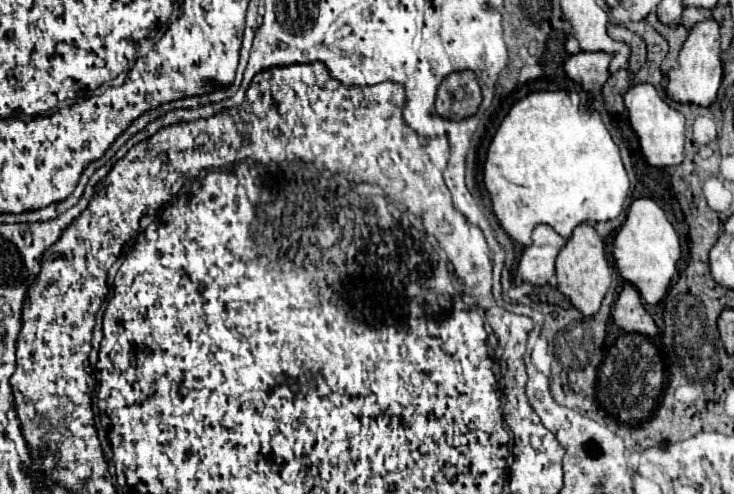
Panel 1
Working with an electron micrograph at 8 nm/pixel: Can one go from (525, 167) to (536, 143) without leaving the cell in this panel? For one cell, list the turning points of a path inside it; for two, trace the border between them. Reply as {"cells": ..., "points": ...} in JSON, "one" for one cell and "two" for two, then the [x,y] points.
{"cells":"one","points":[[537,158]]}

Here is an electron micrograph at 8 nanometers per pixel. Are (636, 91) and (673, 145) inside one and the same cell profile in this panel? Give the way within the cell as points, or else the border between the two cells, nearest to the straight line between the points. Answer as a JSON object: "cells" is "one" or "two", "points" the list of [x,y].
{"cells":"one","points":[[649,122]]}

